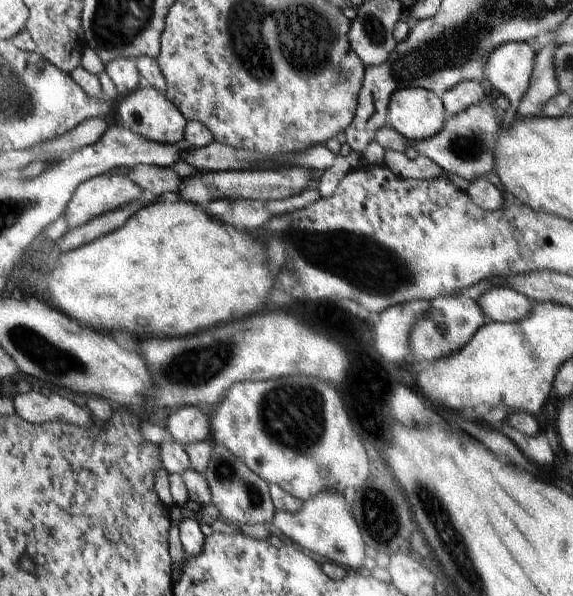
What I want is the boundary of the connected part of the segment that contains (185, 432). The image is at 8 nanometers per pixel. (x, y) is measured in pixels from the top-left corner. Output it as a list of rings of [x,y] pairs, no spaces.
[[[185,405],[168,415],[166,428],[174,440],[184,447],[188,444],[211,441],[211,421],[198,406]]]

